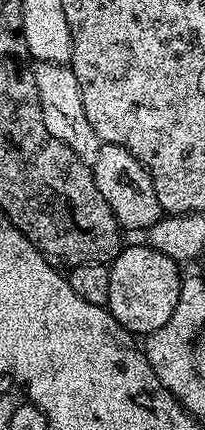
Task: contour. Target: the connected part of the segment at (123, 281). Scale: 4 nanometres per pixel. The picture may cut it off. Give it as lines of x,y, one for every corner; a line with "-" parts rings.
148,243
127,244
116,260
109,262
109,267
108,303
105,308
129,333
149,335
172,319
184,280
184,273
178,270
181,269
179,262
156,251

